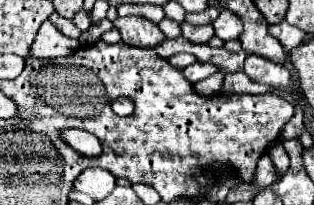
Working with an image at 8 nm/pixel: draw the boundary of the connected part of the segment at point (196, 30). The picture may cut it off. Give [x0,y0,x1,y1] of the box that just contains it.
[180,23,214,43]

